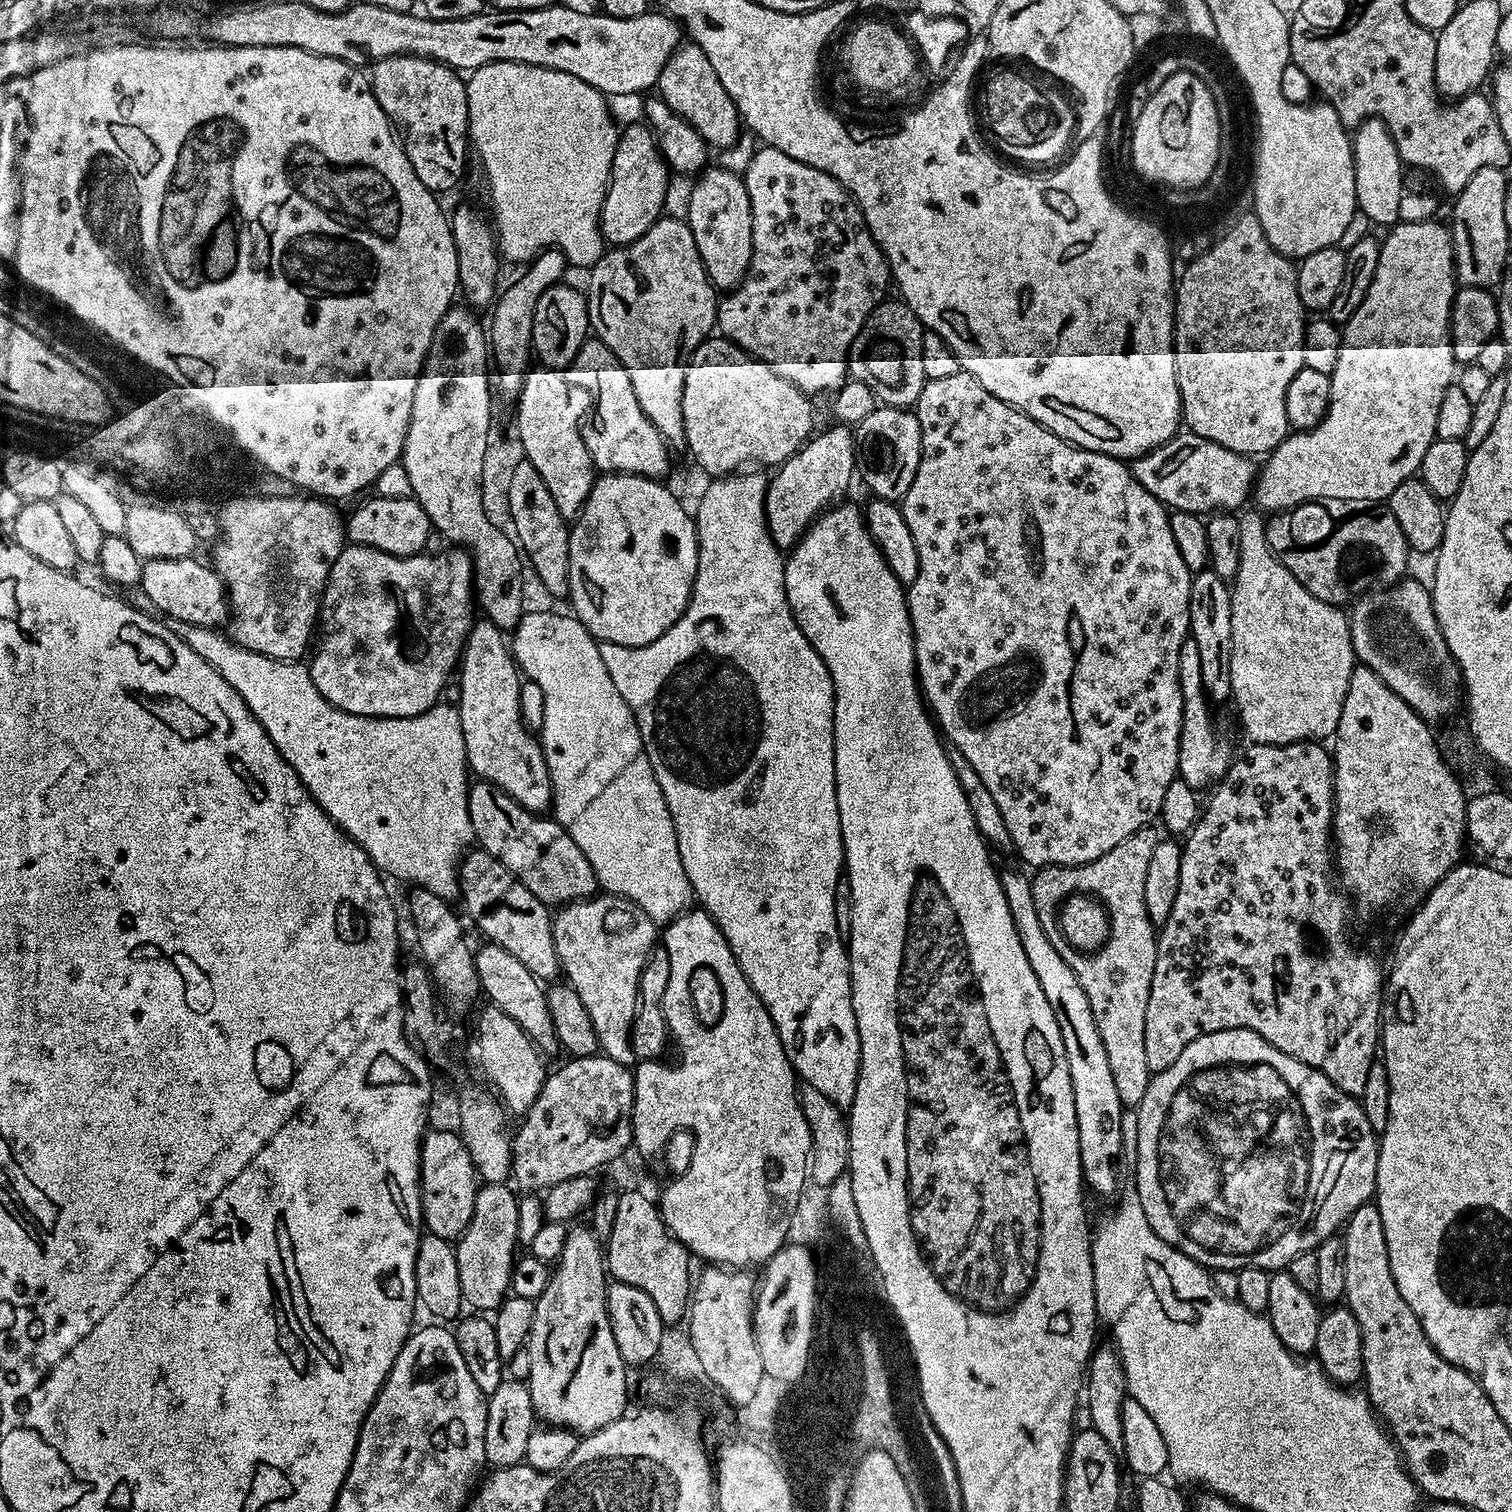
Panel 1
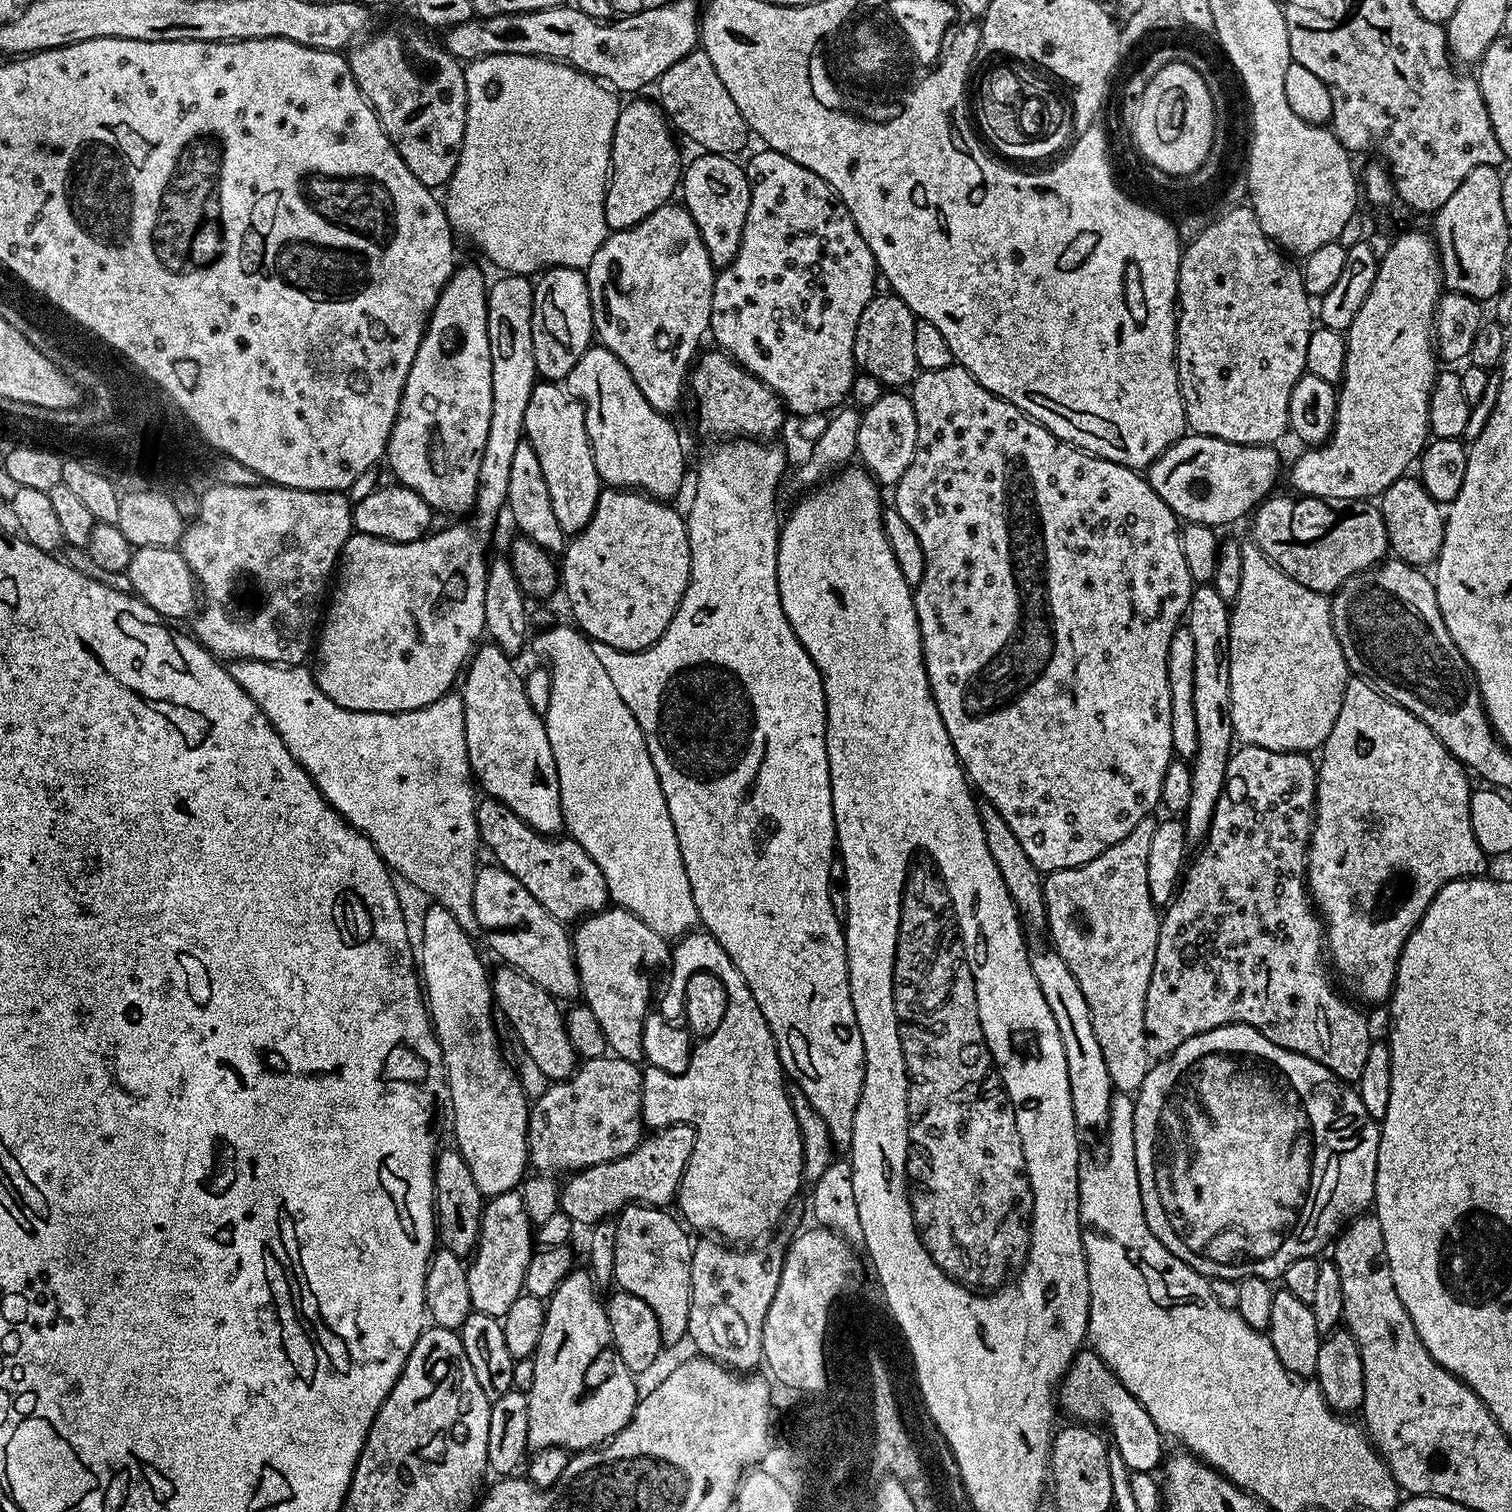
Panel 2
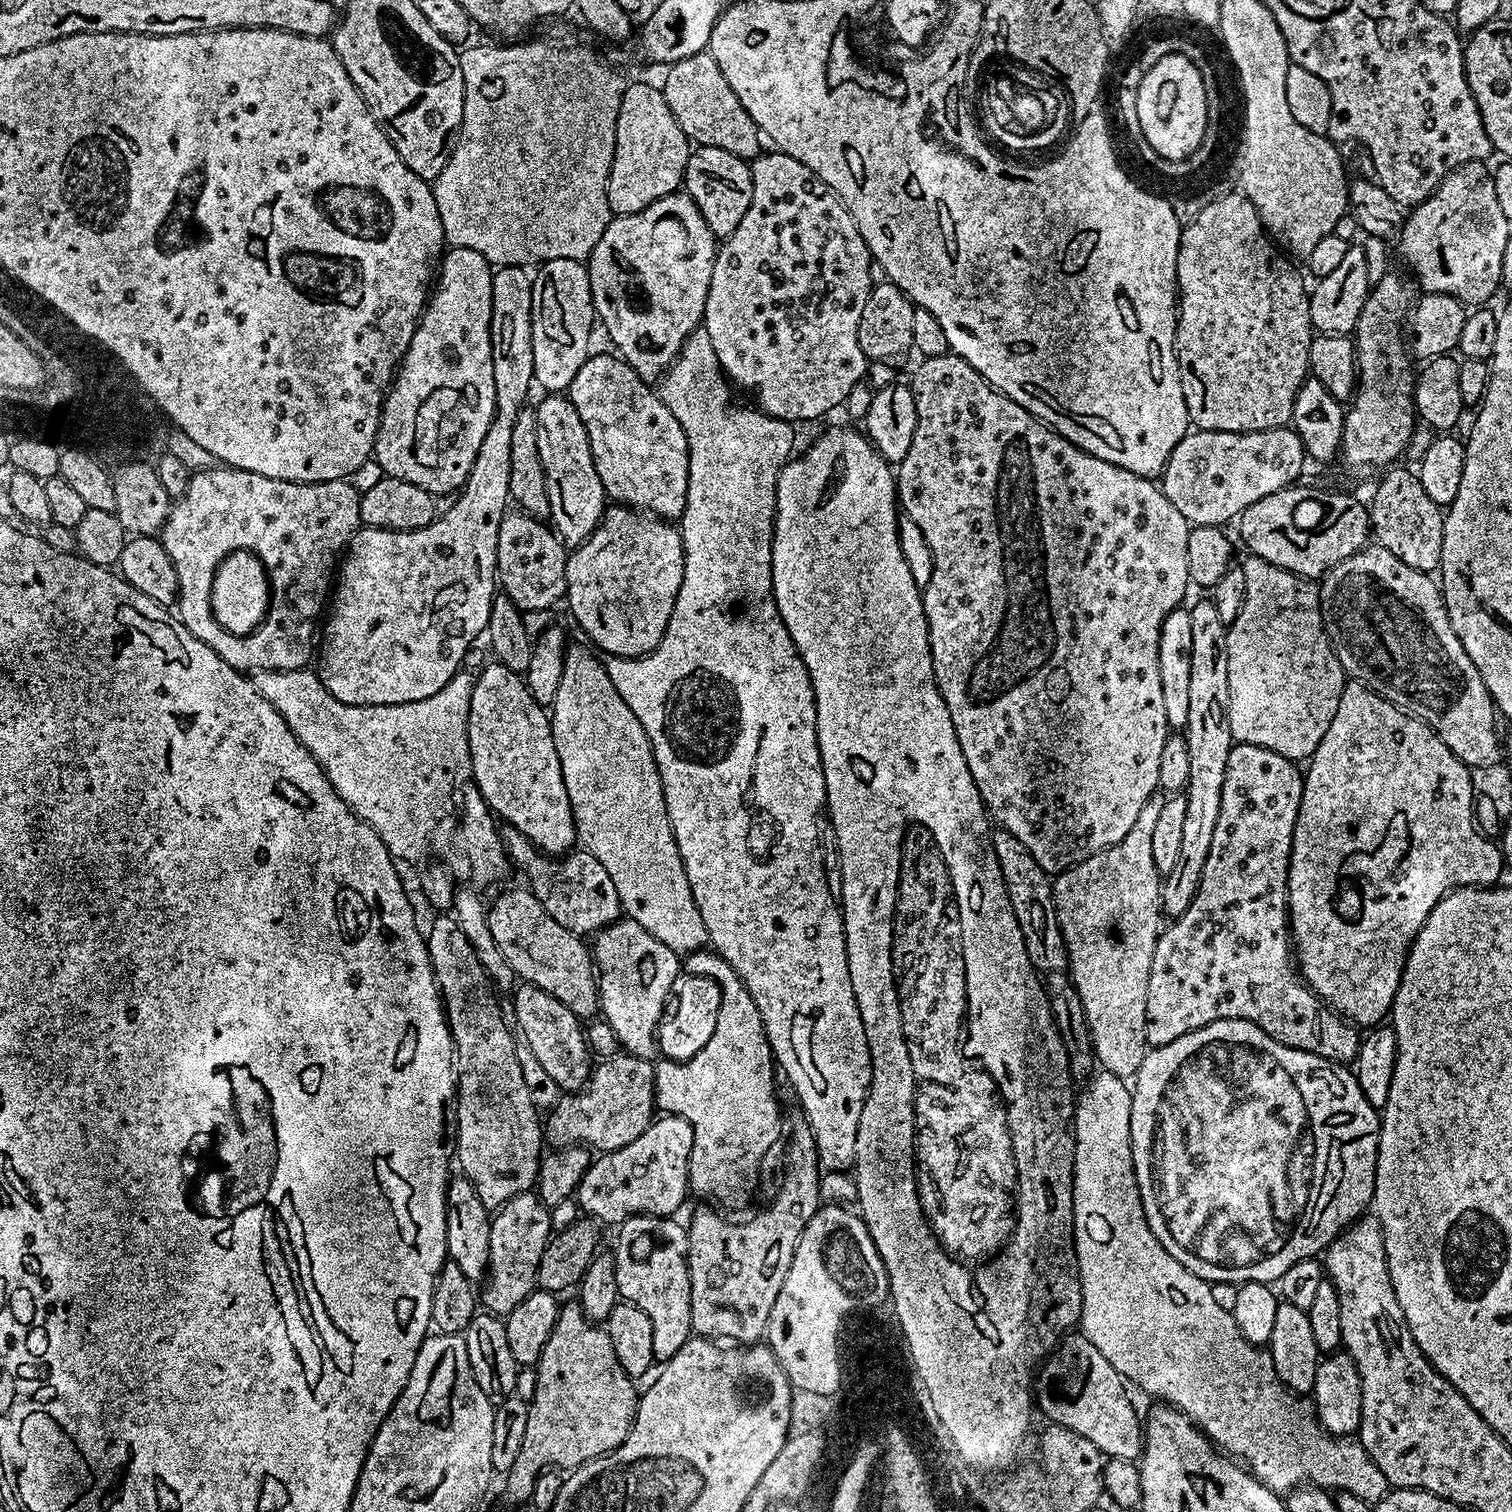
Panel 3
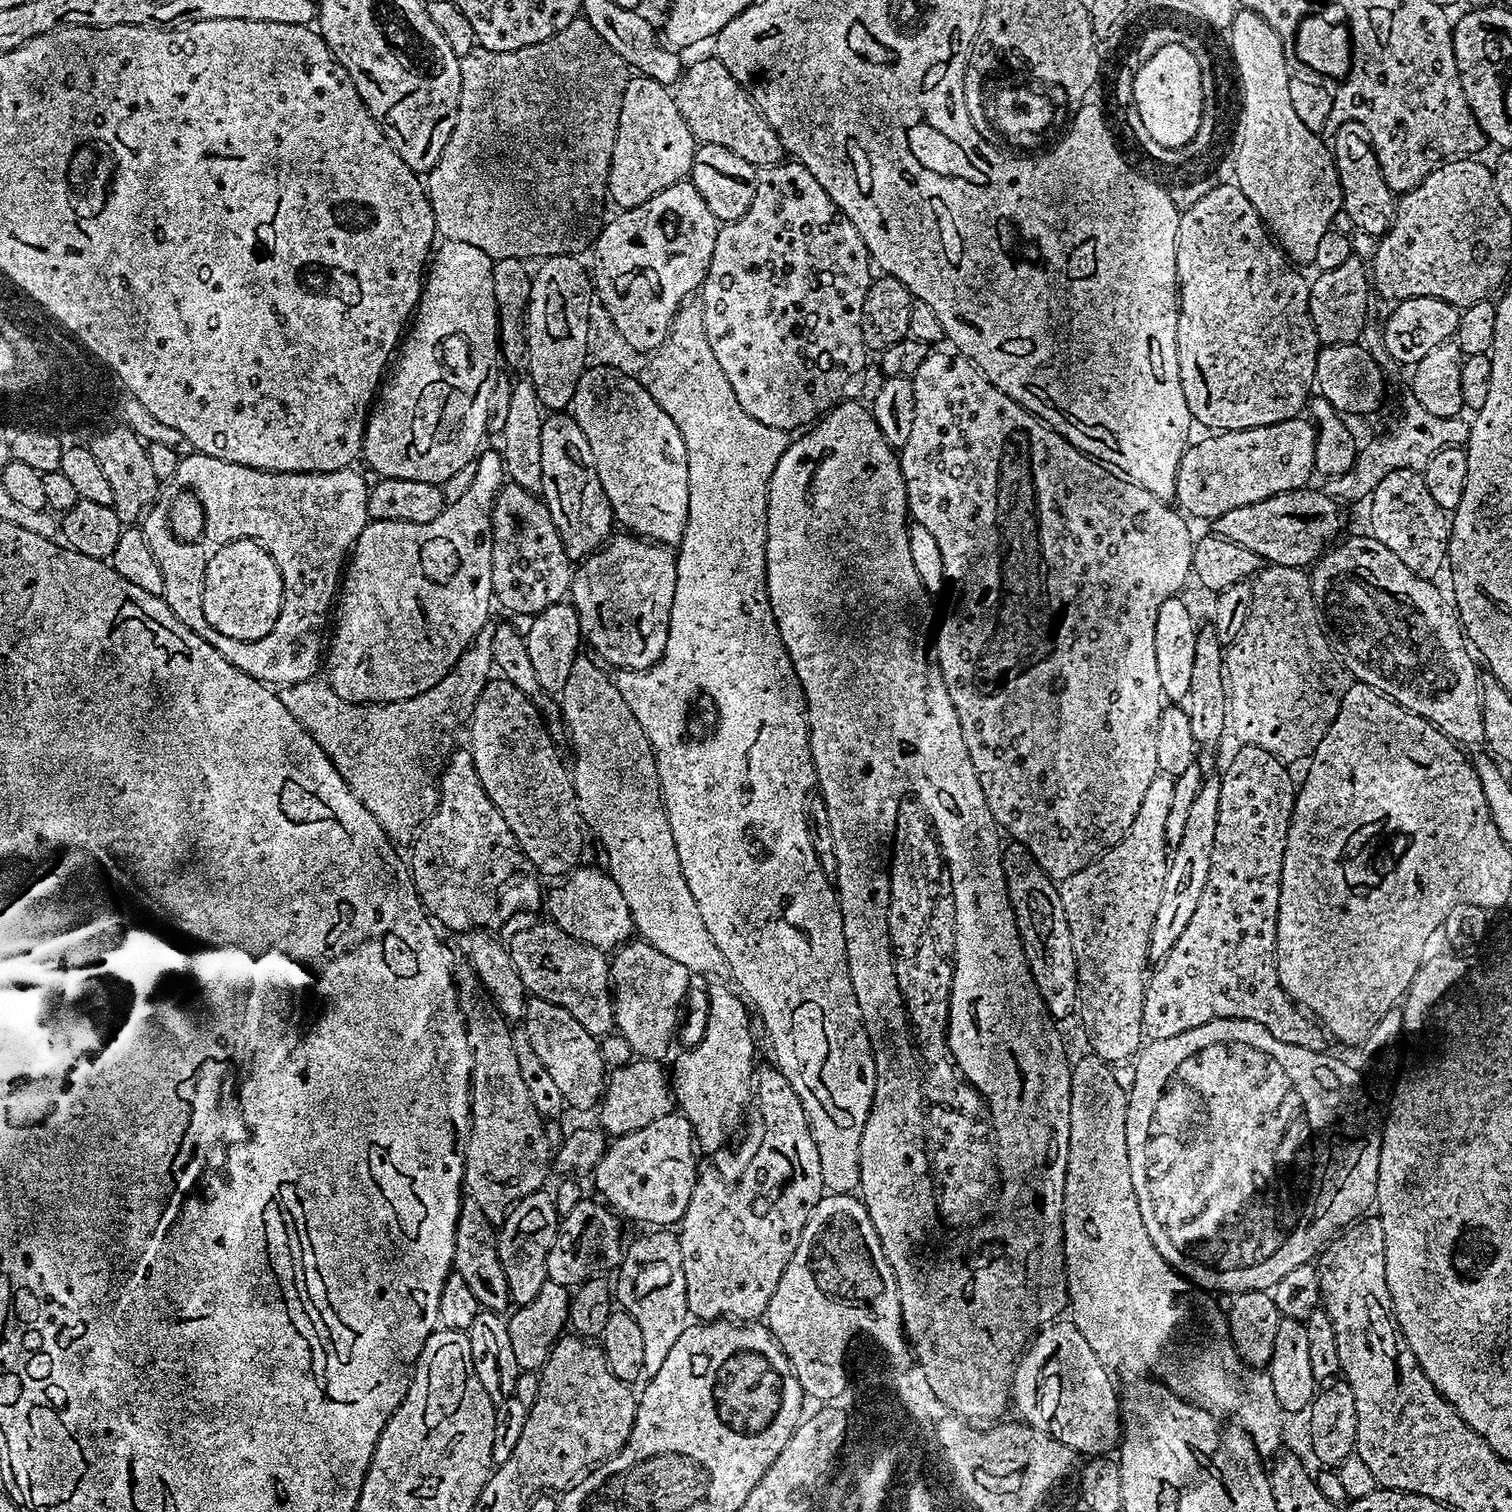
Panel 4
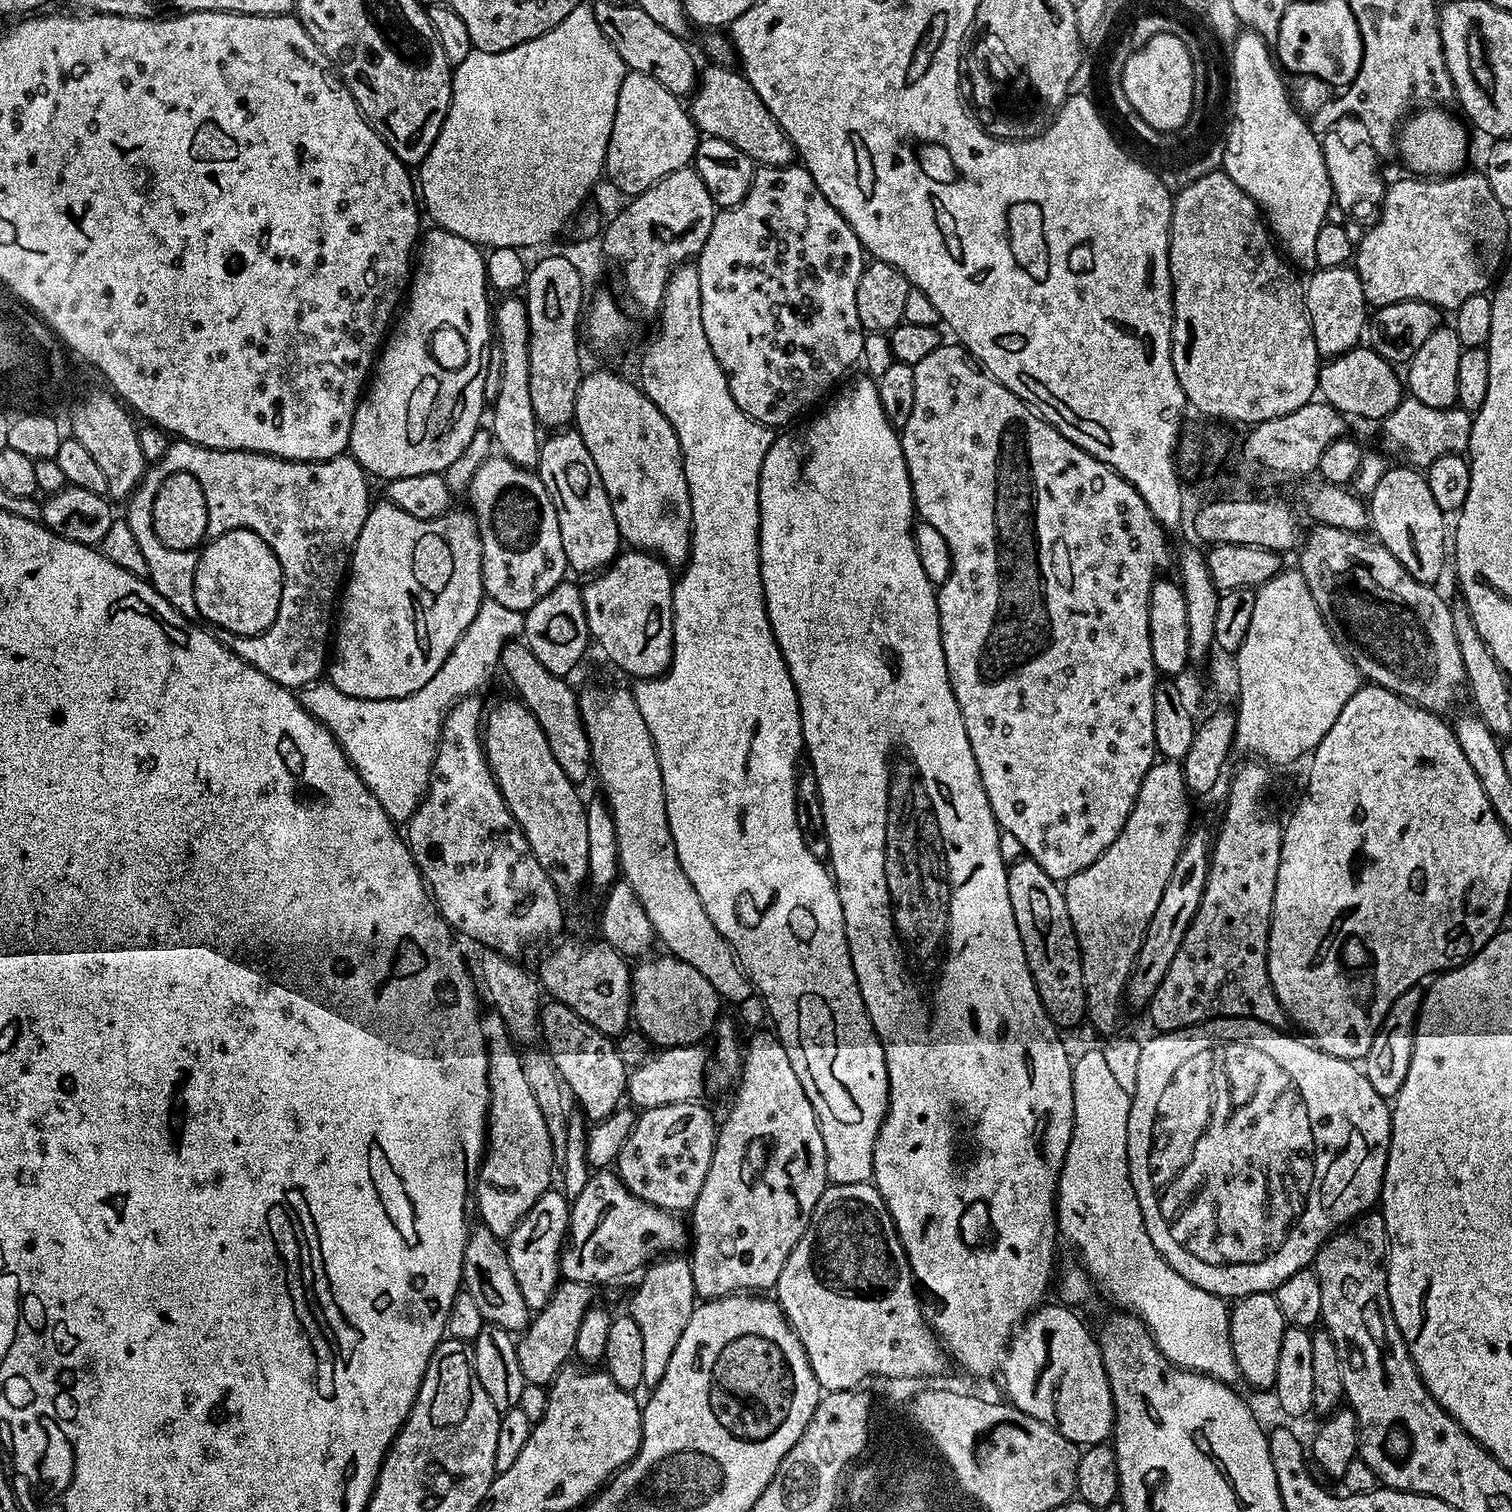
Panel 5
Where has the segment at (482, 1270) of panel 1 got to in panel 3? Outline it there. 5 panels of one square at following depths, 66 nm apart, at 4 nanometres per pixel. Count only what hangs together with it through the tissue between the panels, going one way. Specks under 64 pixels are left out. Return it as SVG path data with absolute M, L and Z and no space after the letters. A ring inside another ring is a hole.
M535 1191L518 1194L492 1216L490 1226L490 1262L488 1275L482 1288L482 1304L493 1316L507 1318L531 1292L537 1291L536 1275L540 1259L554 1231L551 1226L551 1211L541 1202Z

